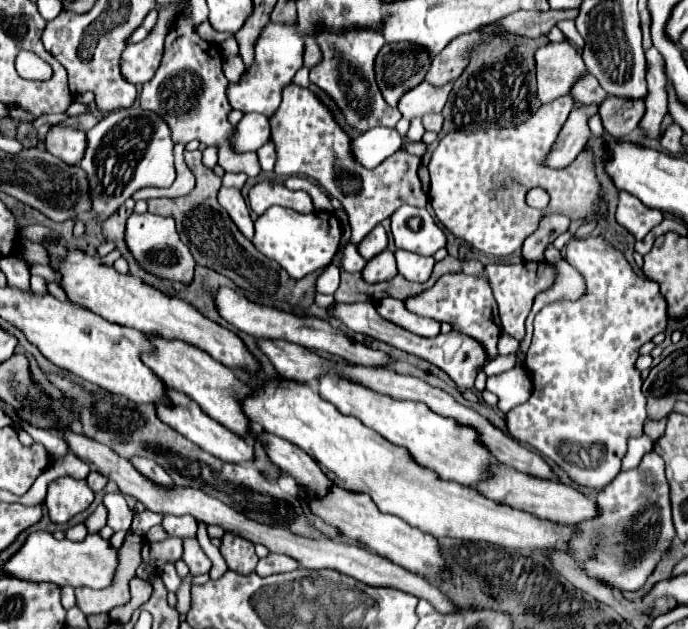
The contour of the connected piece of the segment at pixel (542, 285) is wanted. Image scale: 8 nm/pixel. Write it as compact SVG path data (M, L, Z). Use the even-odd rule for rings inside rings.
M521 262L521 264L513 264L513 266L506 264L488 264L485 266L487 278L499 304L499 312L501 312L501 324L503 330L507 334L511 334L517 340L523 340L525 336L525 318L531 310L533 298L537 292L549 288L553 284L553 268L549 264L535 264L535 262ZM491 268L495 270L495 274L491 274ZM503 272L503 274L499 274Z

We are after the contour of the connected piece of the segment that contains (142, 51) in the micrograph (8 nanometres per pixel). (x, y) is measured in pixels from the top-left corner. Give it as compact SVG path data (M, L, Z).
M159 9L157 26L153 28L153 32L149 32L149 36L143 42L131 44L125 48L121 58L123 62L121 72L125 80L137 86L151 80L151 76L155 74L155 68L159 66L159 60L163 58L163 40L174 18L174 13L169 9Z

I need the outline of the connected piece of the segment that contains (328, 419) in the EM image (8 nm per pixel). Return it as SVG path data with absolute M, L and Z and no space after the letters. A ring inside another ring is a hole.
M267 382L243 400L243 412L251 422L261 424L267 432L289 440L307 452L325 476L333 484L339 484L339 488L369 494L381 512L395 514L435 538L449 536L459 540L491 542L507 548L567 552L567 544L579 534L575 524L555 524L551 520L531 516L529 512L519 512L519 508L495 504L495 500L487 500L473 486L439 478L437 472L415 464L415 460L407 456L405 448L391 444L371 428L363 426L357 418L343 416L307 384Z

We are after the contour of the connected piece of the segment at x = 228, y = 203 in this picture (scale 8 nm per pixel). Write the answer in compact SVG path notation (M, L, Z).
M237 196L237 200L219 200L219 204L227 210L235 226L247 236L247 240L253 240L253 220L249 216L249 208L243 200L243 196Z

